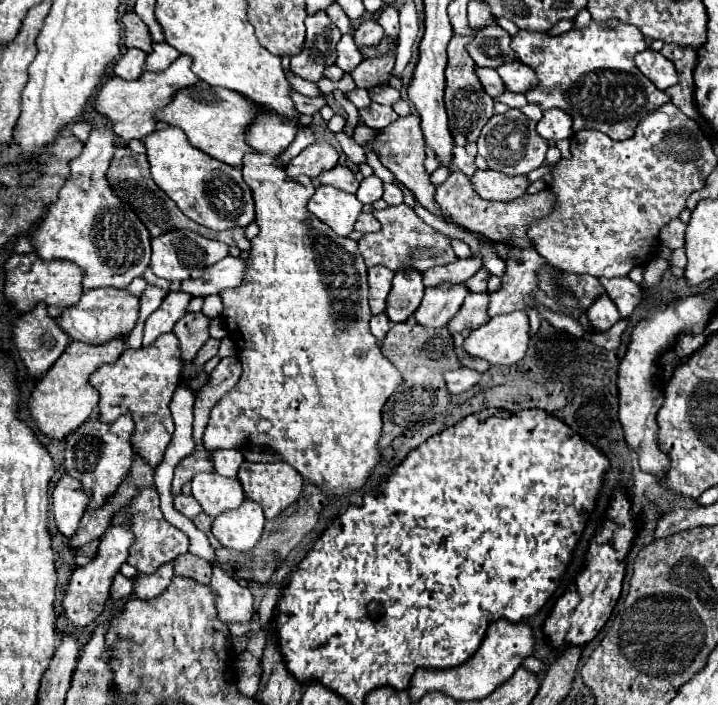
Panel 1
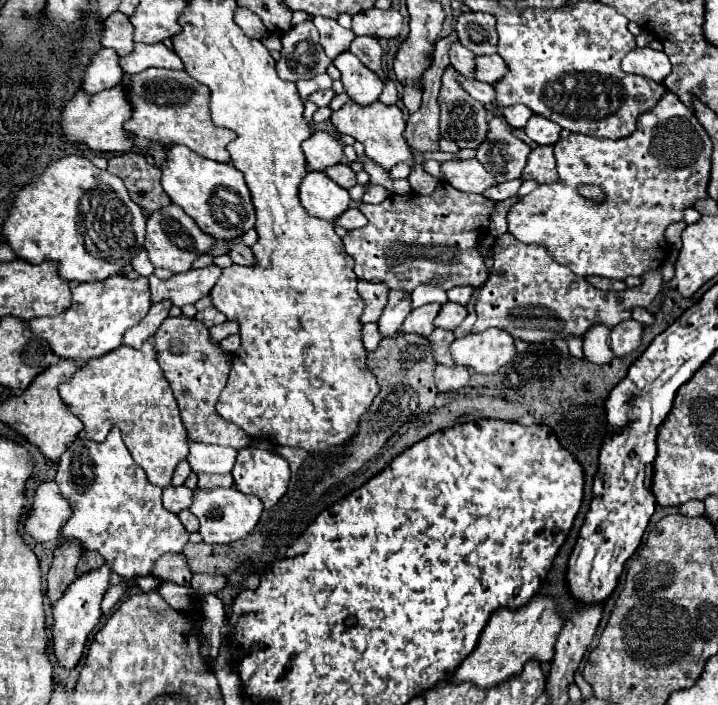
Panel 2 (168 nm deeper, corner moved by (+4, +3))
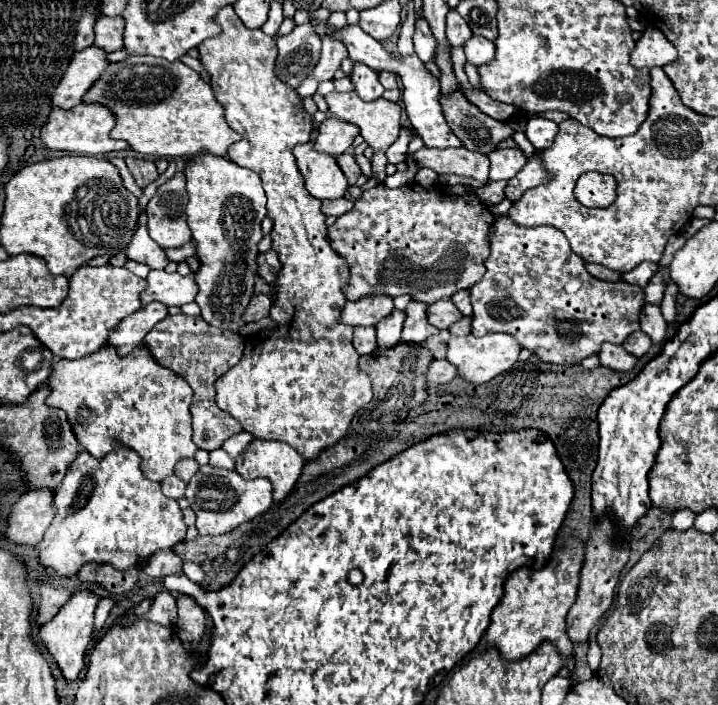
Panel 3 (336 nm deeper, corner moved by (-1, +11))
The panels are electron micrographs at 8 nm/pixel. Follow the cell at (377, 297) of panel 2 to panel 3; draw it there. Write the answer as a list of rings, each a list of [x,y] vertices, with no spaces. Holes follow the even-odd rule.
[[[369,296],[357,304],[347,302],[339,322],[347,326],[375,326],[379,320],[393,312],[393,300],[385,296]]]

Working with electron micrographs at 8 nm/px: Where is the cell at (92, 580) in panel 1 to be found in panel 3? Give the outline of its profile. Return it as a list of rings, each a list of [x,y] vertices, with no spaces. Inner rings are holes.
[[[81,590],[81,592],[73,594],[71,600],[57,612],[57,616],[39,630],[39,638],[43,640],[47,652],[53,656],[53,660],[57,662],[57,666],[67,682],[75,682],[79,678],[81,670],[85,668],[85,648],[91,642],[93,612],[95,612],[97,602],[99,602],[99,598],[95,594]]]

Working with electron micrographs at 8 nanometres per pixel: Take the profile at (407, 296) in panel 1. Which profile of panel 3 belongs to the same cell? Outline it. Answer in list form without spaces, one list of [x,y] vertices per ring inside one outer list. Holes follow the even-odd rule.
[[[393,310],[385,320],[381,320],[381,324],[377,324],[377,346],[379,350],[387,350],[399,344],[399,336],[401,336],[401,328],[403,328],[403,320],[405,320],[405,312]]]

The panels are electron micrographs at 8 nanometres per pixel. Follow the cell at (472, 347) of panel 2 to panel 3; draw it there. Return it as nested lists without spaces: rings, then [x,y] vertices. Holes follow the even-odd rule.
[[[473,334],[463,336],[463,338],[455,338],[451,336],[449,344],[447,344],[447,360],[457,368],[457,374],[469,382],[469,384],[485,384],[491,382],[495,376],[511,370],[511,366],[517,362],[519,358],[519,344],[517,340],[513,340],[513,336],[505,336],[505,334],[489,334],[483,338],[475,338]]]

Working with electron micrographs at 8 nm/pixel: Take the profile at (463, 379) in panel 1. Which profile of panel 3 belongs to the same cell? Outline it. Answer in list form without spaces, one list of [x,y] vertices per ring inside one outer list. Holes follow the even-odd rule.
[[[431,360],[425,378],[431,384],[447,384],[457,378],[457,368],[453,368],[447,360]]]

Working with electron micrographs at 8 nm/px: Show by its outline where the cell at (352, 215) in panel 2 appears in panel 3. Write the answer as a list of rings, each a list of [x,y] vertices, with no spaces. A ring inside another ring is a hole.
[[[337,198],[337,200],[323,200],[321,202],[321,212],[325,216],[341,216],[353,208],[353,200],[349,198]]]

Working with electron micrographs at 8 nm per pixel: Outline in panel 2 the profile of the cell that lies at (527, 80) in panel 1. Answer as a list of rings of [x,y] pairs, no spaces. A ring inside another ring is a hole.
[[[498,54],[476,56],[476,80],[486,84],[496,84],[506,74],[508,74],[508,66]]]

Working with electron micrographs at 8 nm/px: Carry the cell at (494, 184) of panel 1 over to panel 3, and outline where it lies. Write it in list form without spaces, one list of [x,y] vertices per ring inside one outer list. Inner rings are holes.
[[[465,146],[461,148],[427,148],[413,152],[411,156],[419,168],[431,168],[437,174],[461,174],[475,178],[479,182],[489,180],[489,158],[477,152],[469,152]]]

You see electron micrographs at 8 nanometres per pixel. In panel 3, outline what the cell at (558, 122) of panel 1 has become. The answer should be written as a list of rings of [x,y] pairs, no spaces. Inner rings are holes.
[[[529,118],[527,120],[525,136],[537,150],[549,148],[555,140],[555,134],[557,134],[557,124],[553,120],[545,120],[545,118]]]

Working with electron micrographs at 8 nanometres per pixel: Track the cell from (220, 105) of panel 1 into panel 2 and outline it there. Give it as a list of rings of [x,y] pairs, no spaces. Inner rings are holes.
[[[148,68],[132,76],[130,100],[134,106],[132,118],[124,124],[134,134],[136,148],[148,148],[148,142],[160,140],[160,144],[184,144],[204,158],[216,162],[228,162],[228,142],[236,134],[228,128],[212,124],[210,116],[210,88],[196,82],[186,70]]]

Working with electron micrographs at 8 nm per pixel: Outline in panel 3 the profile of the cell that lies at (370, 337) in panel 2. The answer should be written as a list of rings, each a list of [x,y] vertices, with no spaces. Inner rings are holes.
[[[355,328],[353,330],[353,346],[359,356],[373,354],[377,350],[377,342],[373,340],[375,328]]]

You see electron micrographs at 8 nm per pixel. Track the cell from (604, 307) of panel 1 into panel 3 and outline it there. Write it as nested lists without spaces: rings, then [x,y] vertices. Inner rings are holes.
[[[603,344],[599,352],[599,360],[601,360],[601,366],[615,372],[629,372],[637,364],[637,358],[633,354],[625,352],[623,346],[615,346],[615,344]]]

